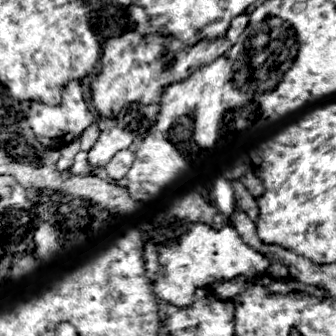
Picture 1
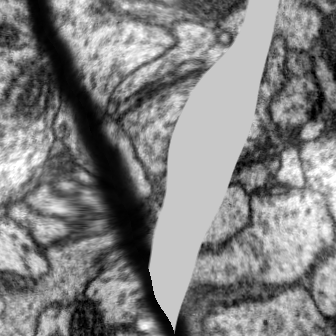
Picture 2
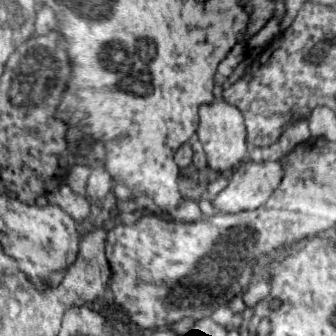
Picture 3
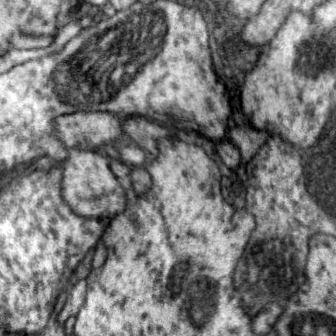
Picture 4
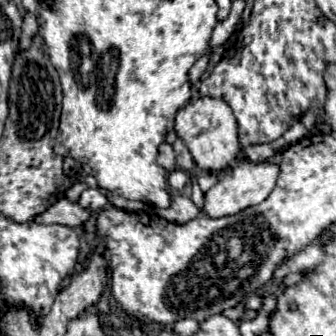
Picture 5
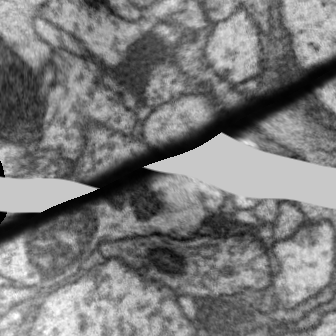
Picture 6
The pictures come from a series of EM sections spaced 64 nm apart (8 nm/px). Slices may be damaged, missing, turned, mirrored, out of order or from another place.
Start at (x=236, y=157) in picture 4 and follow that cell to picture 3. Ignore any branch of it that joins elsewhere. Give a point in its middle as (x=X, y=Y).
(x=100, y=183)

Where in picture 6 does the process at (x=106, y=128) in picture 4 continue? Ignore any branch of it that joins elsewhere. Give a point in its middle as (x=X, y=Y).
(x=236, y=45)

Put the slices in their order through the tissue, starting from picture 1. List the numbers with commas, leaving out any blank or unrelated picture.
1, 6, 2, 3, 5, 4

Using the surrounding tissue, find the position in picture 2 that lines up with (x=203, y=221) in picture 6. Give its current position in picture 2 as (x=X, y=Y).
(x=66, y=144)

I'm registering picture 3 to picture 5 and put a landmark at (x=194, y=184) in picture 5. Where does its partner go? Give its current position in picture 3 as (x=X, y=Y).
(x=203, y=181)

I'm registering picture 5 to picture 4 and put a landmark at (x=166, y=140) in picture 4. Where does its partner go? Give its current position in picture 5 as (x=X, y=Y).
(x=152, y=198)

